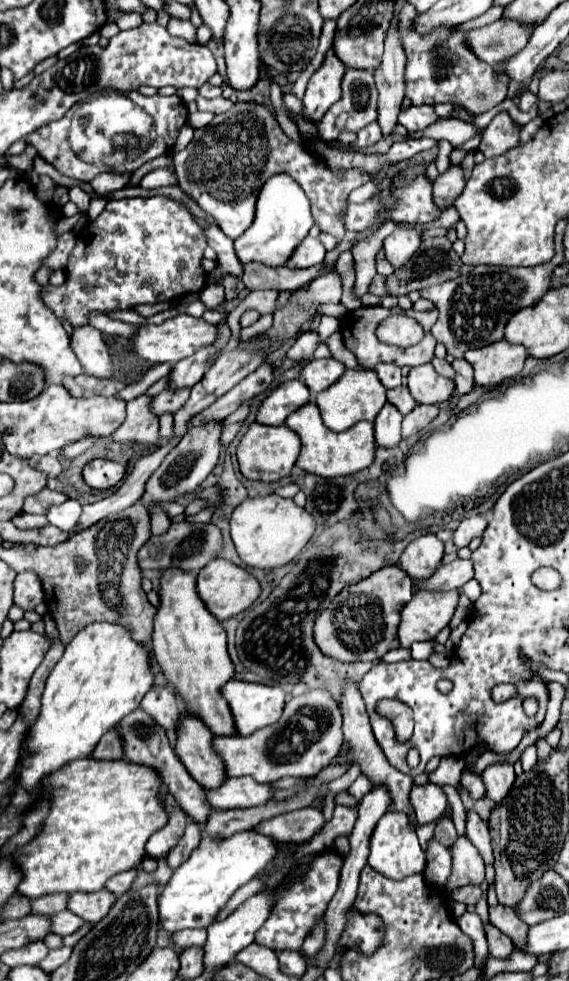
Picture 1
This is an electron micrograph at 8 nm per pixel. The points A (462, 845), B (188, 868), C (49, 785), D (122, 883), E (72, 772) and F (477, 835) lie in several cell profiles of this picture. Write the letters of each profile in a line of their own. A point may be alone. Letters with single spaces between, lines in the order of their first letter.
A
B
C E
D
F

